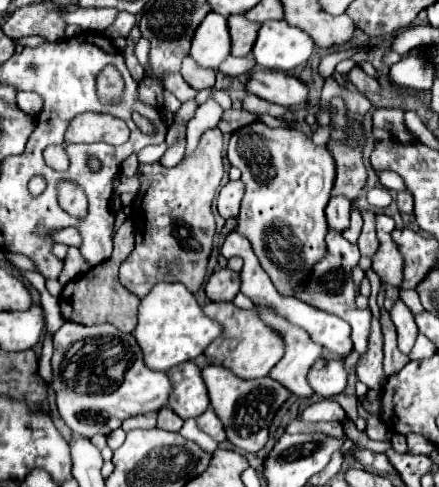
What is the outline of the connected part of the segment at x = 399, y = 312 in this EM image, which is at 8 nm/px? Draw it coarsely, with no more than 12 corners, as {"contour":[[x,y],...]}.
{"contour":[[401,299],[389,311],[397,327],[397,347],[409,353],[419,333]]}

